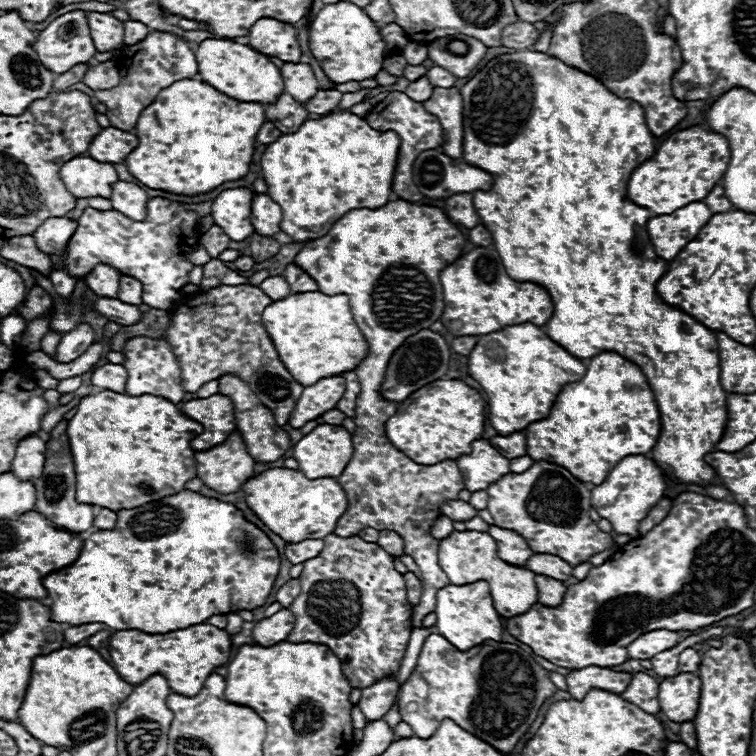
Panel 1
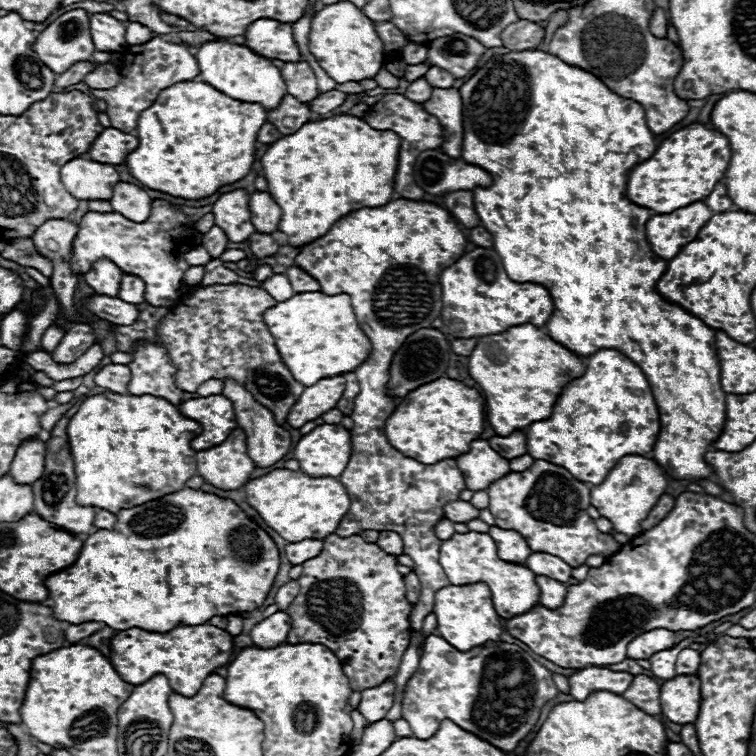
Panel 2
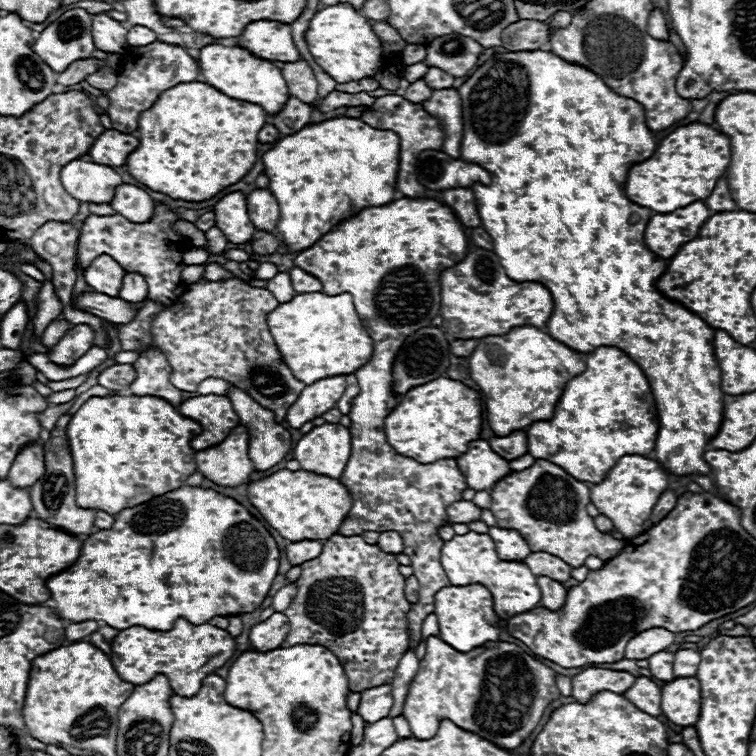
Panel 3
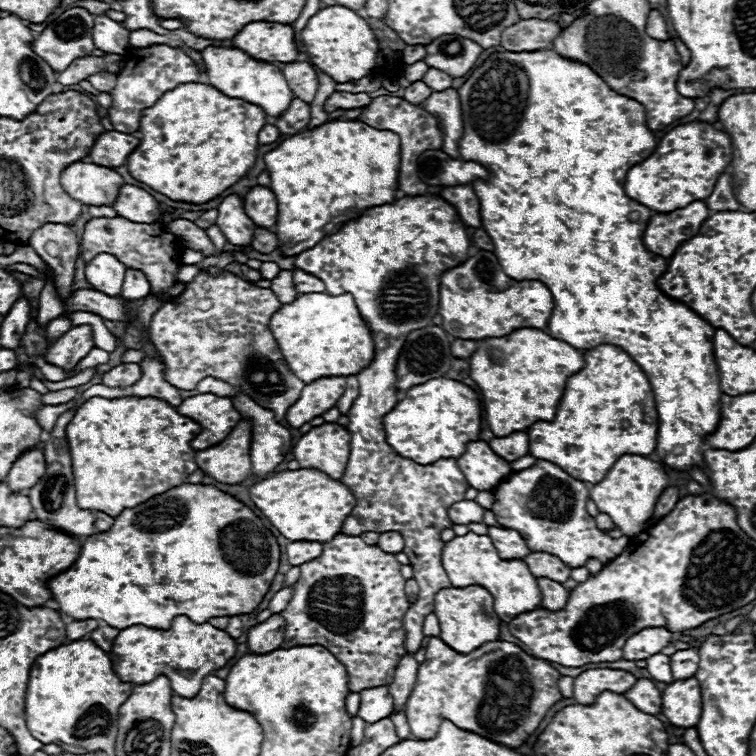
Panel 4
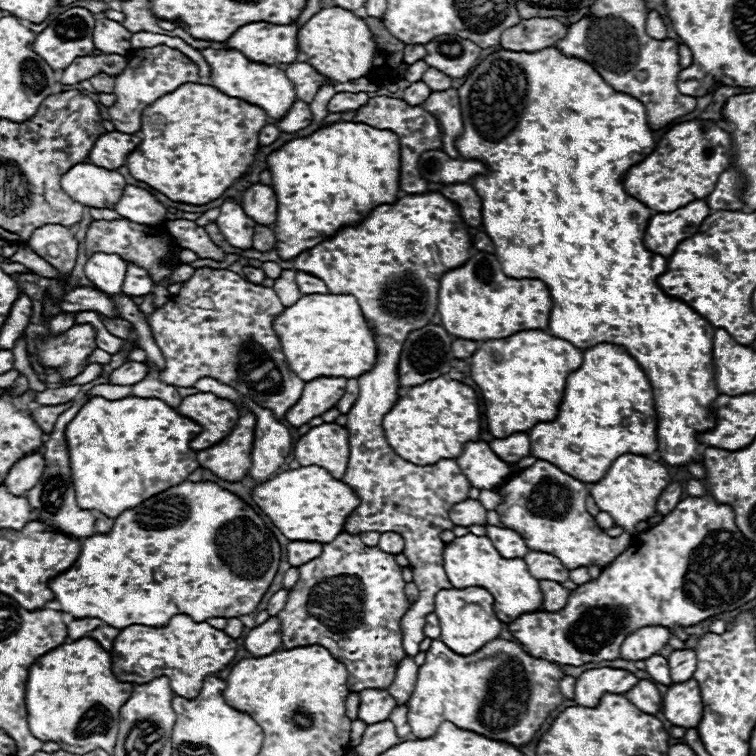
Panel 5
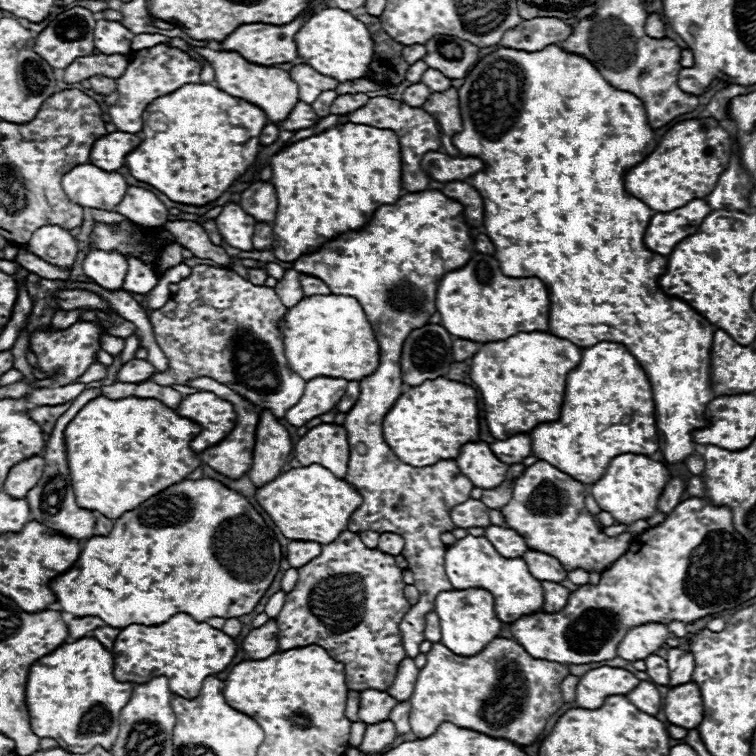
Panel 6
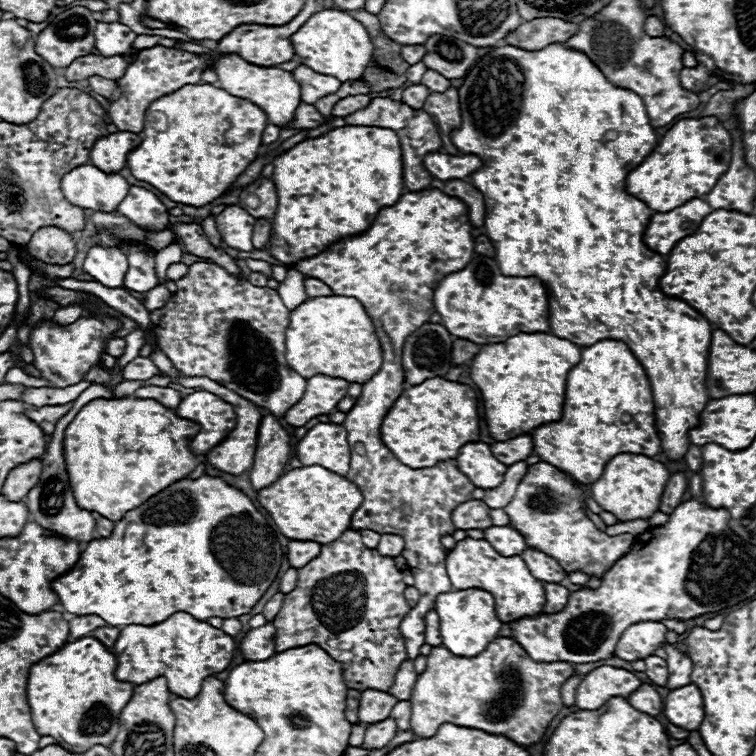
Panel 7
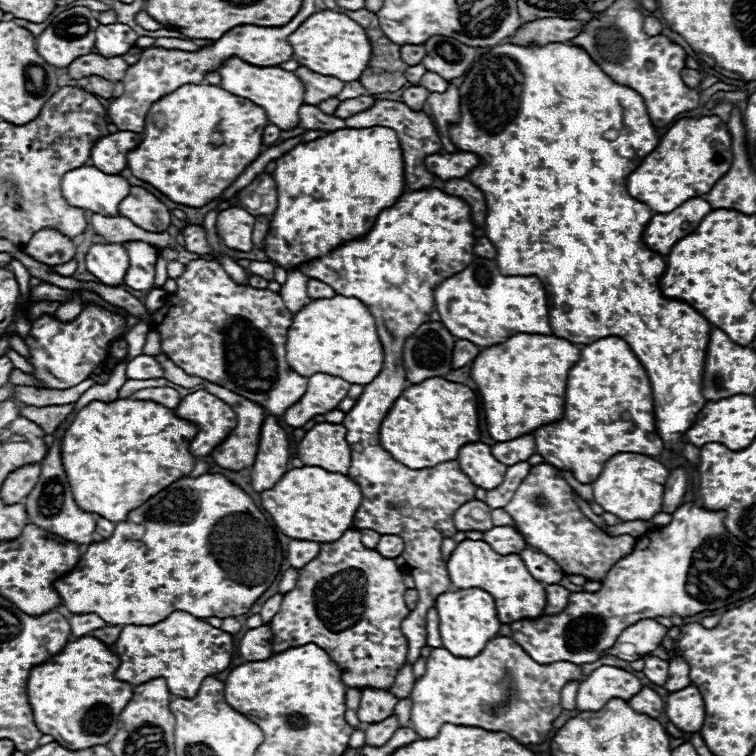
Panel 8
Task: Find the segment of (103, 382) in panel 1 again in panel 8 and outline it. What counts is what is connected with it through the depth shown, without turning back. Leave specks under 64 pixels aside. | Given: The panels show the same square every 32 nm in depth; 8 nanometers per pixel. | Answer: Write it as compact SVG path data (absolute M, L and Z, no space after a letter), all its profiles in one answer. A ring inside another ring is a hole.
M136 356L126 366L126 378L128 380L150 380L150 378L162 378L164 370L152 356Z

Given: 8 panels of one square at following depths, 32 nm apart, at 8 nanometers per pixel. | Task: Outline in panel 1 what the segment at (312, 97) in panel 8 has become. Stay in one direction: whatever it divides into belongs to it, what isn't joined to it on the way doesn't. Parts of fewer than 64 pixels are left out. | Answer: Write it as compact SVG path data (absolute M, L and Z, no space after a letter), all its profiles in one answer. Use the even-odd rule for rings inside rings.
M288 64L280 68L280 76L284 80L284 92L290 94L296 102L308 100L318 92L318 80L308 64Z

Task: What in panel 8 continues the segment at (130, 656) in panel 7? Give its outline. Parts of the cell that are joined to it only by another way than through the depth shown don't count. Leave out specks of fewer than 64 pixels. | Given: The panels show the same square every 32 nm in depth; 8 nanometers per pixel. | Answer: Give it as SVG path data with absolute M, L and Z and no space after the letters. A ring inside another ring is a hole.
M178 610L160 624L124 626L112 650L120 660L116 670L118 680L136 686L144 684L144 680L164 676L172 694L180 698L194 698L206 676L218 674L230 666L234 654L234 638L220 628L214 628L200 618Z

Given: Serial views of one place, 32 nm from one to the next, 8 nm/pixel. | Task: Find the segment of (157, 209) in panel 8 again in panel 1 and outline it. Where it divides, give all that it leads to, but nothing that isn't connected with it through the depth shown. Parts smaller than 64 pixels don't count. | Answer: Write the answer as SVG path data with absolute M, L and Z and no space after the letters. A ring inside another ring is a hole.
M118 180L112 188L110 202L112 202L114 210L122 212L124 216L128 216L132 220L142 220L146 216L148 196L140 186L136 186L132 182Z

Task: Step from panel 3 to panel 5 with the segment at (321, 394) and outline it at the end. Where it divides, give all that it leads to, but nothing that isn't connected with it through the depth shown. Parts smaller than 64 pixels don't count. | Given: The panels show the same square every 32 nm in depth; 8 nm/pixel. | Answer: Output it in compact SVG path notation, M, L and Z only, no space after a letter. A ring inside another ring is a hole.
M316 378L304 386L300 400L286 412L286 420L300 428L316 416L322 416L344 396L346 378Z

